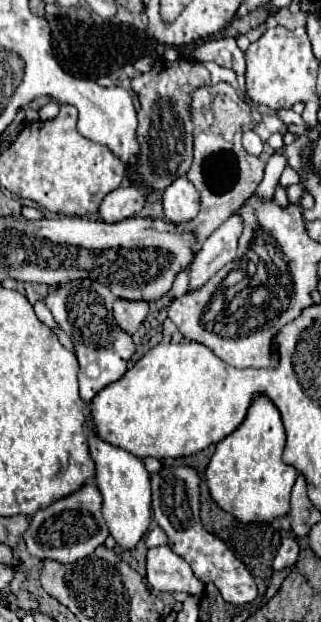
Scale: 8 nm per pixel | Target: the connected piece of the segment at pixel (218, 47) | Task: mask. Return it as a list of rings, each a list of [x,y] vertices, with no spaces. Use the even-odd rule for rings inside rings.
[[[207,39],[203,41],[201,45],[197,45],[193,51],[191,51],[193,59],[197,61],[215,61],[223,67],[231,67],[235,69],[235,73],[239,75],[239,93],[243,97],[247,97],[247,91],[245,91],[245,57],[241,53],[241,49],[237,47],[235,39]]]

